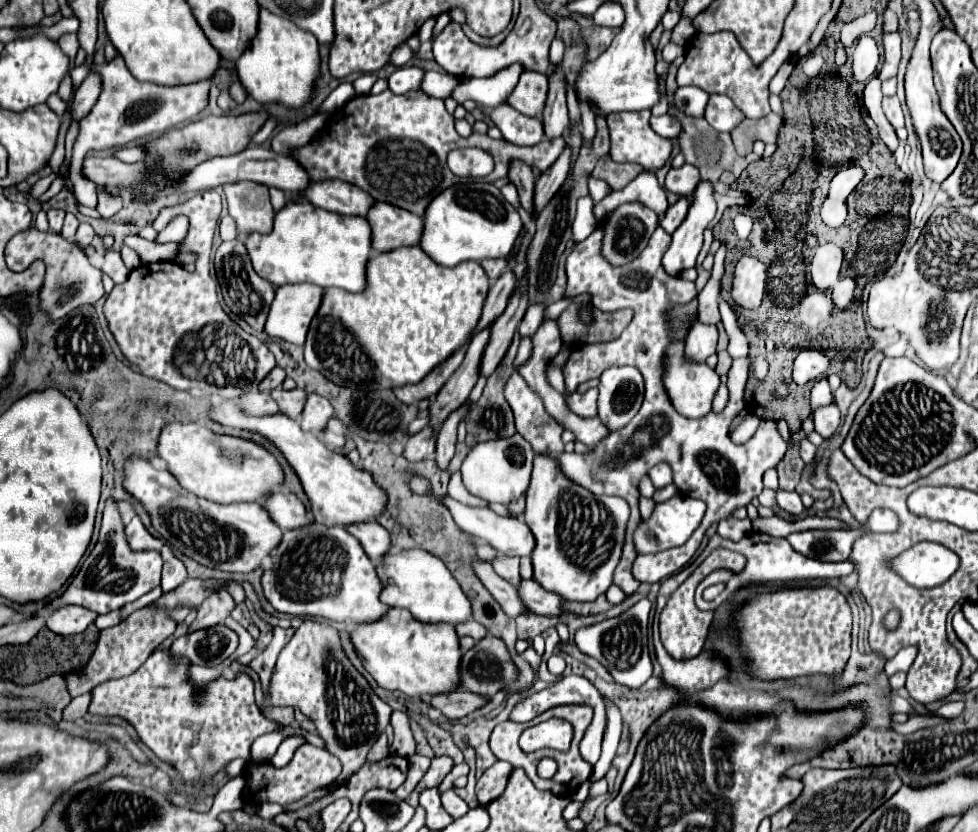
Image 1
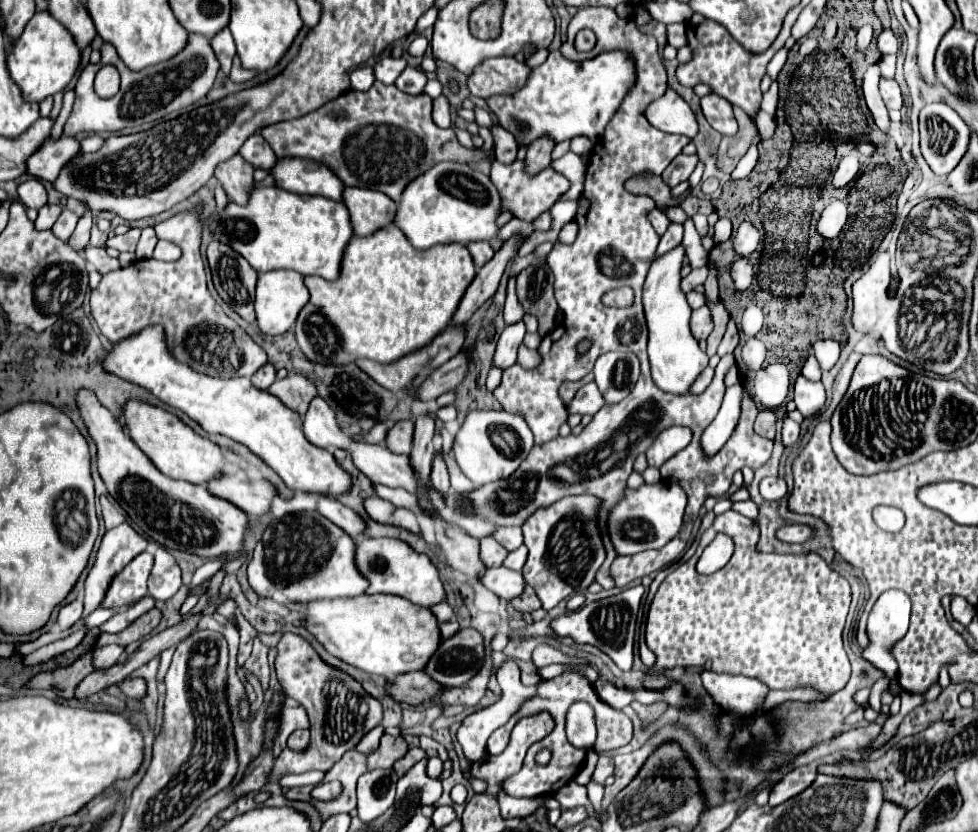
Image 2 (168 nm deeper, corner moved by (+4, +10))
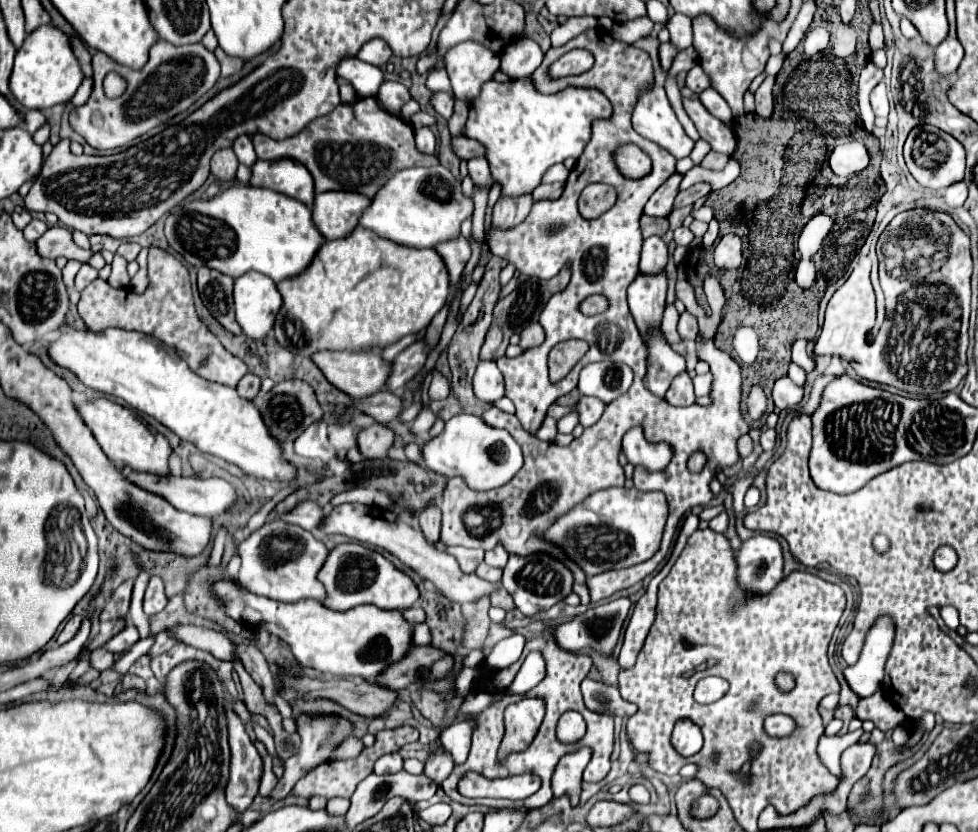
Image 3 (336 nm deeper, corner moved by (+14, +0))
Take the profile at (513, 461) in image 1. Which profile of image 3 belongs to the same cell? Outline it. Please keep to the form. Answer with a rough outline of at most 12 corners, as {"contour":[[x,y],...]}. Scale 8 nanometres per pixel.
{"contour":[[466,413],[422,447],[428,469],[476,491],[508,483],[522,449]]}

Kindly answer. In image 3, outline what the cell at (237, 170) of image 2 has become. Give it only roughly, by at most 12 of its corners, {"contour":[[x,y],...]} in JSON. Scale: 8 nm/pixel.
{"contour":[[220,149],[210,163],[216,181],[236,177],[238,159],[232,149]]}

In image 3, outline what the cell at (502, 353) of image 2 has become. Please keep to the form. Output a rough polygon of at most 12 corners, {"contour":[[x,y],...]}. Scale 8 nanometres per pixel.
{"contour":[[480,361],[474,395],[492,403],[504,395],[504,379],[494,361]]}

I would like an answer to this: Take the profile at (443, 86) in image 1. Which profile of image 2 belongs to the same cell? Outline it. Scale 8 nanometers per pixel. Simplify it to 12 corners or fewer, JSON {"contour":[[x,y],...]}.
{"contour":[[406,67],[396,79],[400,91],[418,95],[426,85],[420,69]]}

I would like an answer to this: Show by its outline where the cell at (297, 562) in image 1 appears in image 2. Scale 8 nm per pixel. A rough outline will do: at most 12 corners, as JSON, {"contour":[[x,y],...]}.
{"contour":[[320,513],[270,521],[248,563],[258,595],[356,597],[354,541]]}

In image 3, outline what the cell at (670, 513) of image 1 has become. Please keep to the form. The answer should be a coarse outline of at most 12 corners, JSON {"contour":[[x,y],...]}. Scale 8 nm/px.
{"contour":[[596,491],[550,527],[588,577],[650,559],[660,491]]}

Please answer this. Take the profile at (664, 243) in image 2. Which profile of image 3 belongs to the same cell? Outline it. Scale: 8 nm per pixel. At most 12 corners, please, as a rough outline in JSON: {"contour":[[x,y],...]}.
{"contour":[[666,271],[640,273],[628,305],[642,331],[662,321]]}

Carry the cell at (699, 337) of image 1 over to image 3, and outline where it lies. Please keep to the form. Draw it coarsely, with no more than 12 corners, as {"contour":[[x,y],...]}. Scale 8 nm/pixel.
{"contour":[[688,311],[680,315],[678,333],[694,341],[698,335],[696,317]]}

